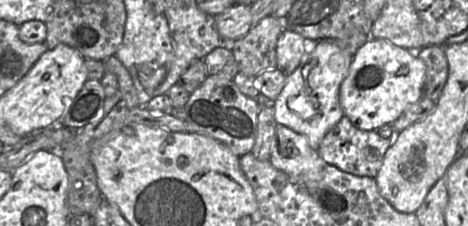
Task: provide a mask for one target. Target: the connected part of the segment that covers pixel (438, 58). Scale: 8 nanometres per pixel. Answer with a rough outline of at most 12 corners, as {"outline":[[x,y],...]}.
{"outline":[[443,46],[417,51],[426,65],[423,96],[436,102],[447,82]]}

